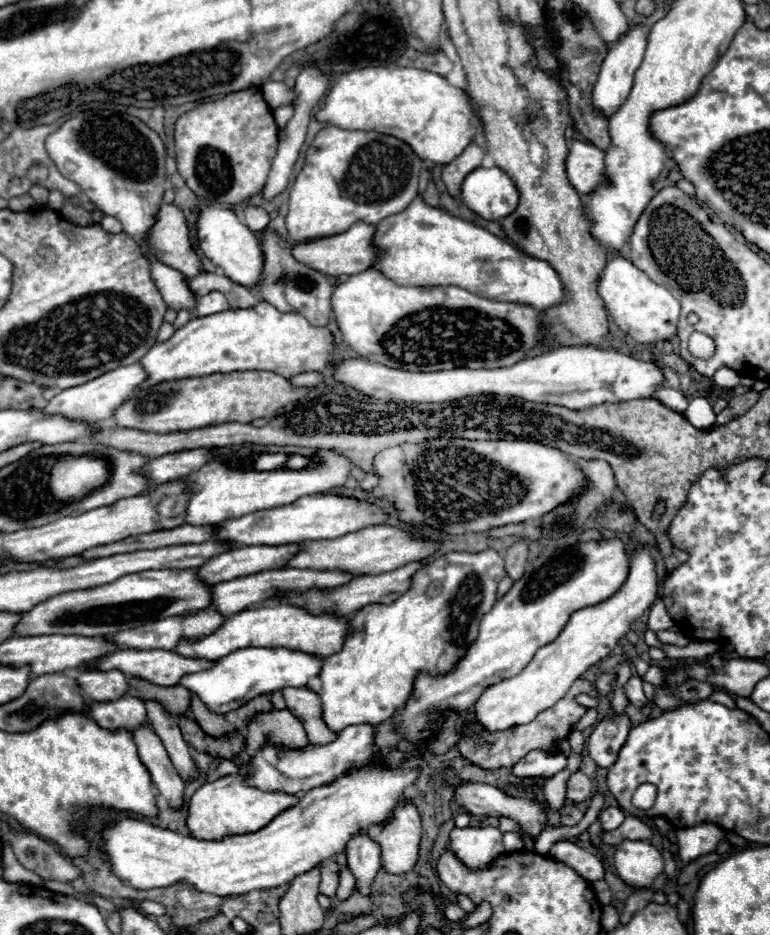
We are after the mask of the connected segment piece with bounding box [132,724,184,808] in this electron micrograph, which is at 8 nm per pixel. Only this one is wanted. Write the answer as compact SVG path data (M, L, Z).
M142 724L132 732L134 744L138 748L138 756L142 764L148 768L152 780L158 784L162 796L168 800L172 808L182 806L182 794L184 794L184 780L178 776L176 768L172 766L168 752L162 744L162 740L156 736L156 732Z

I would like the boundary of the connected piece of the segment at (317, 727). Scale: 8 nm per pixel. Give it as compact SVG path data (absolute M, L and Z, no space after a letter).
M284 688L282 694L288 710L304 724L310 744L326 744L336 738L336 734L330 734L322 720L322 704L316 692L310 688Z

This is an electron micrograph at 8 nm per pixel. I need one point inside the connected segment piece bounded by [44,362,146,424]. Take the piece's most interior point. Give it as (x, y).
(97, 400)

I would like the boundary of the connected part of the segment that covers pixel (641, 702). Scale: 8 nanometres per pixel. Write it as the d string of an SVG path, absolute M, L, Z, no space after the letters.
M632 676L628 680L626 694L628 694L630 704L634 704L636 708L644 708L648 704L648 698L644 696L644 690L642 690L642 678L638 678L638 676Z

